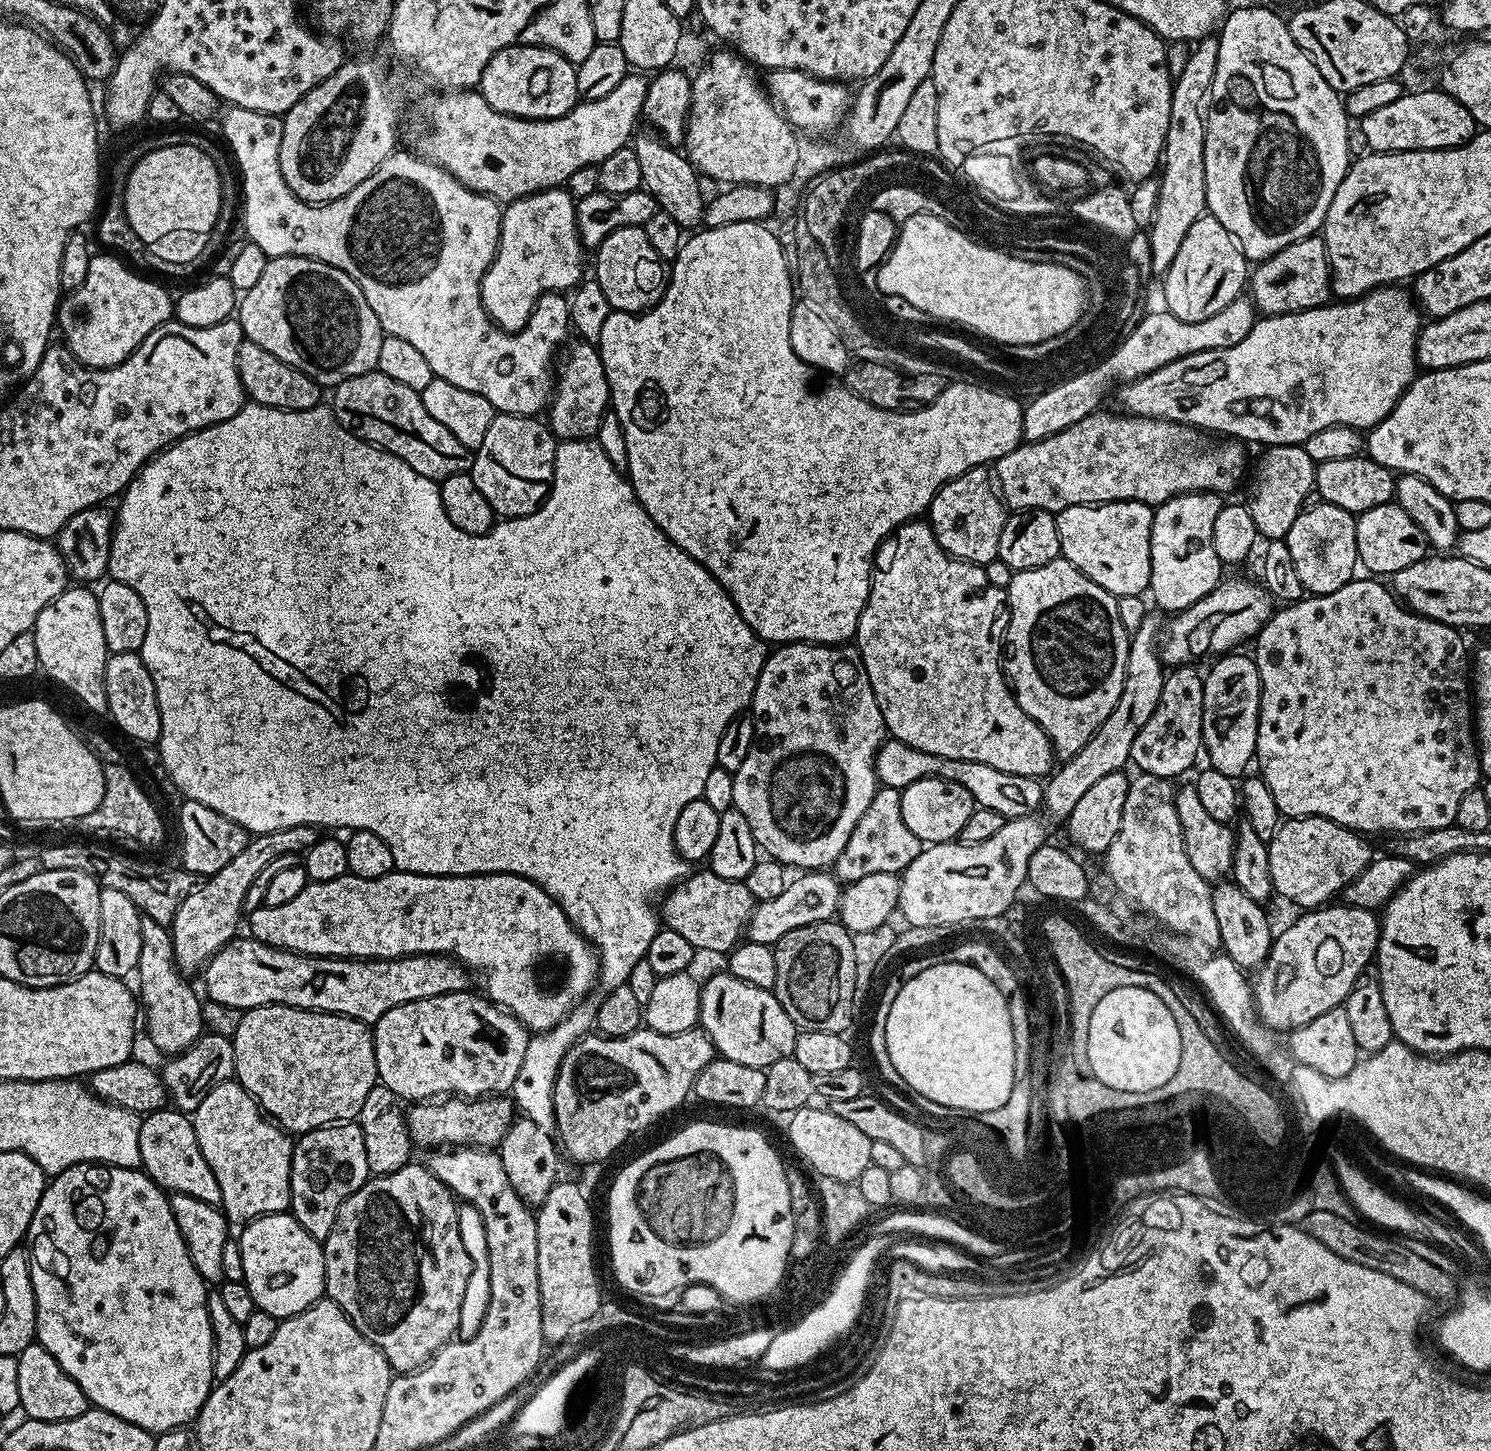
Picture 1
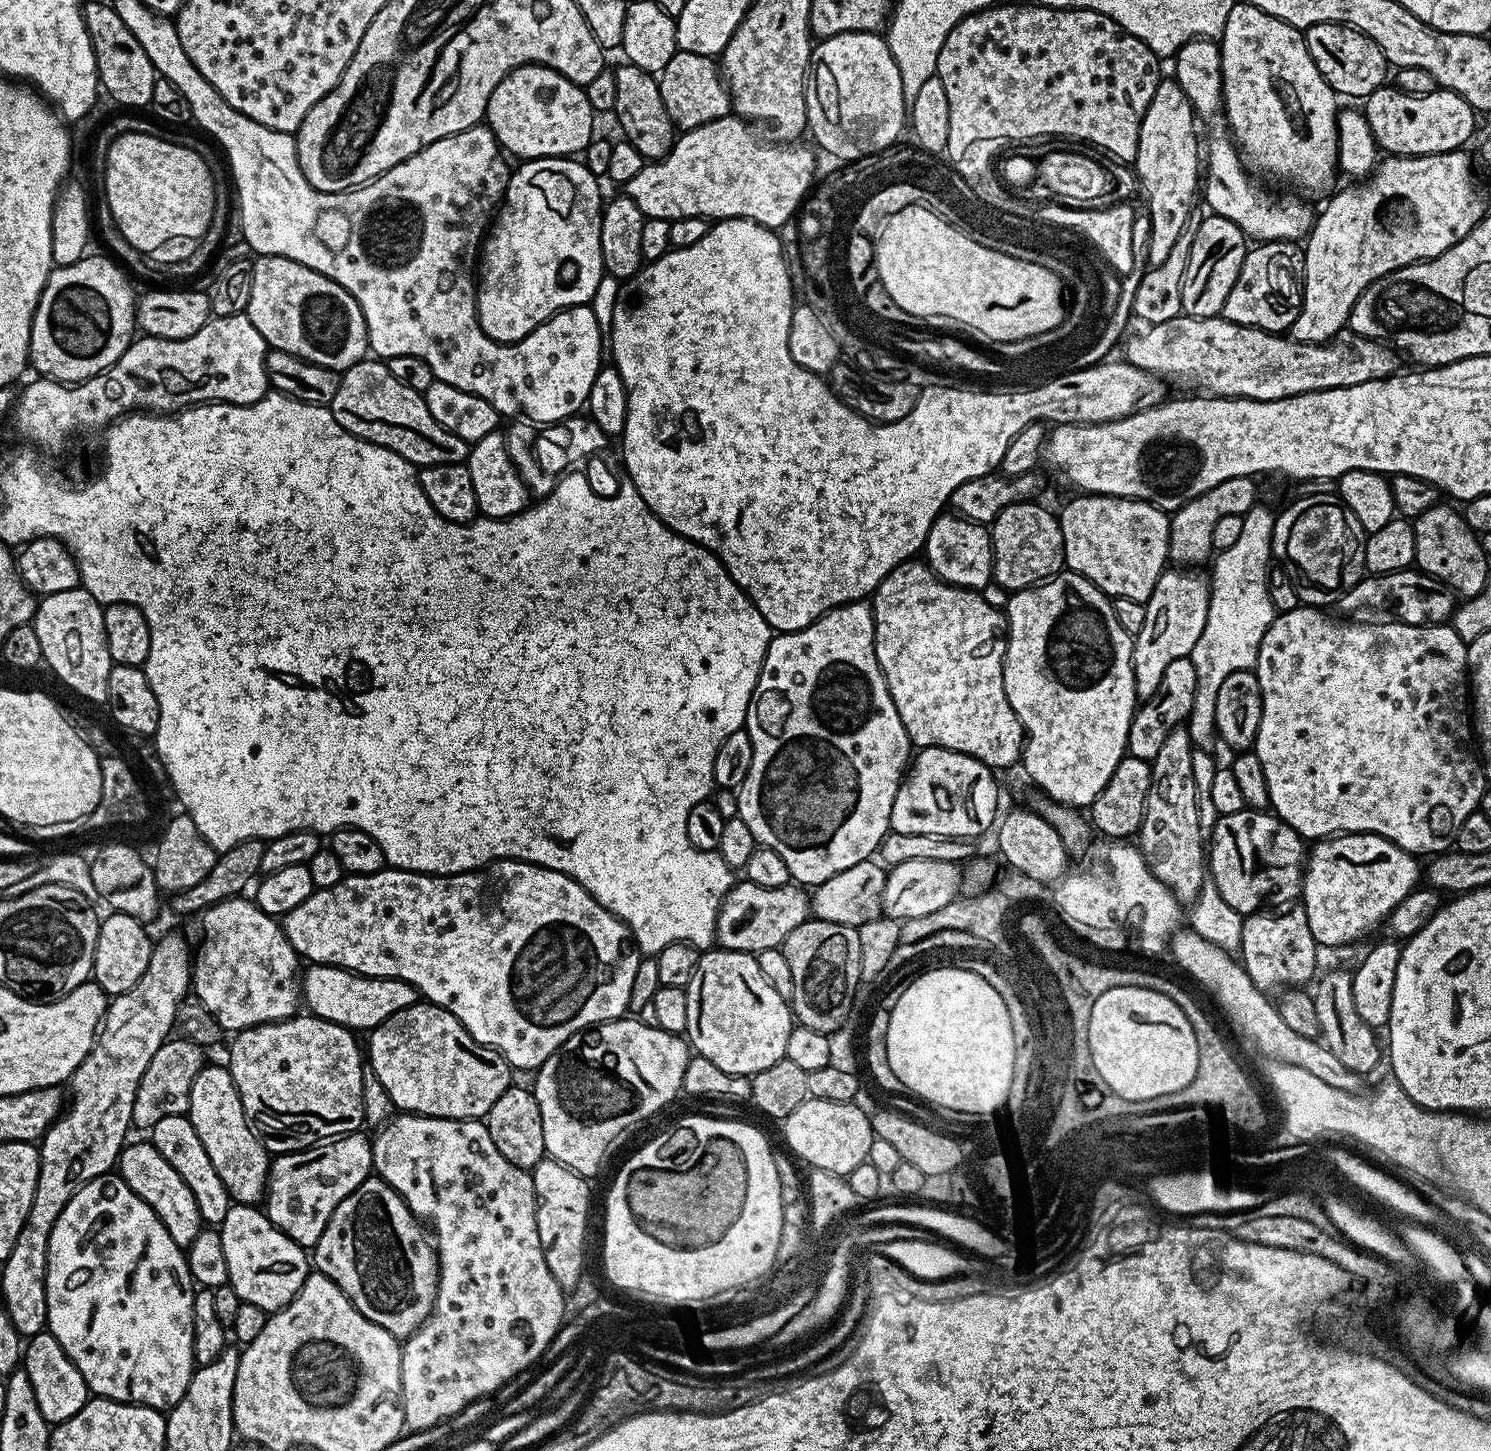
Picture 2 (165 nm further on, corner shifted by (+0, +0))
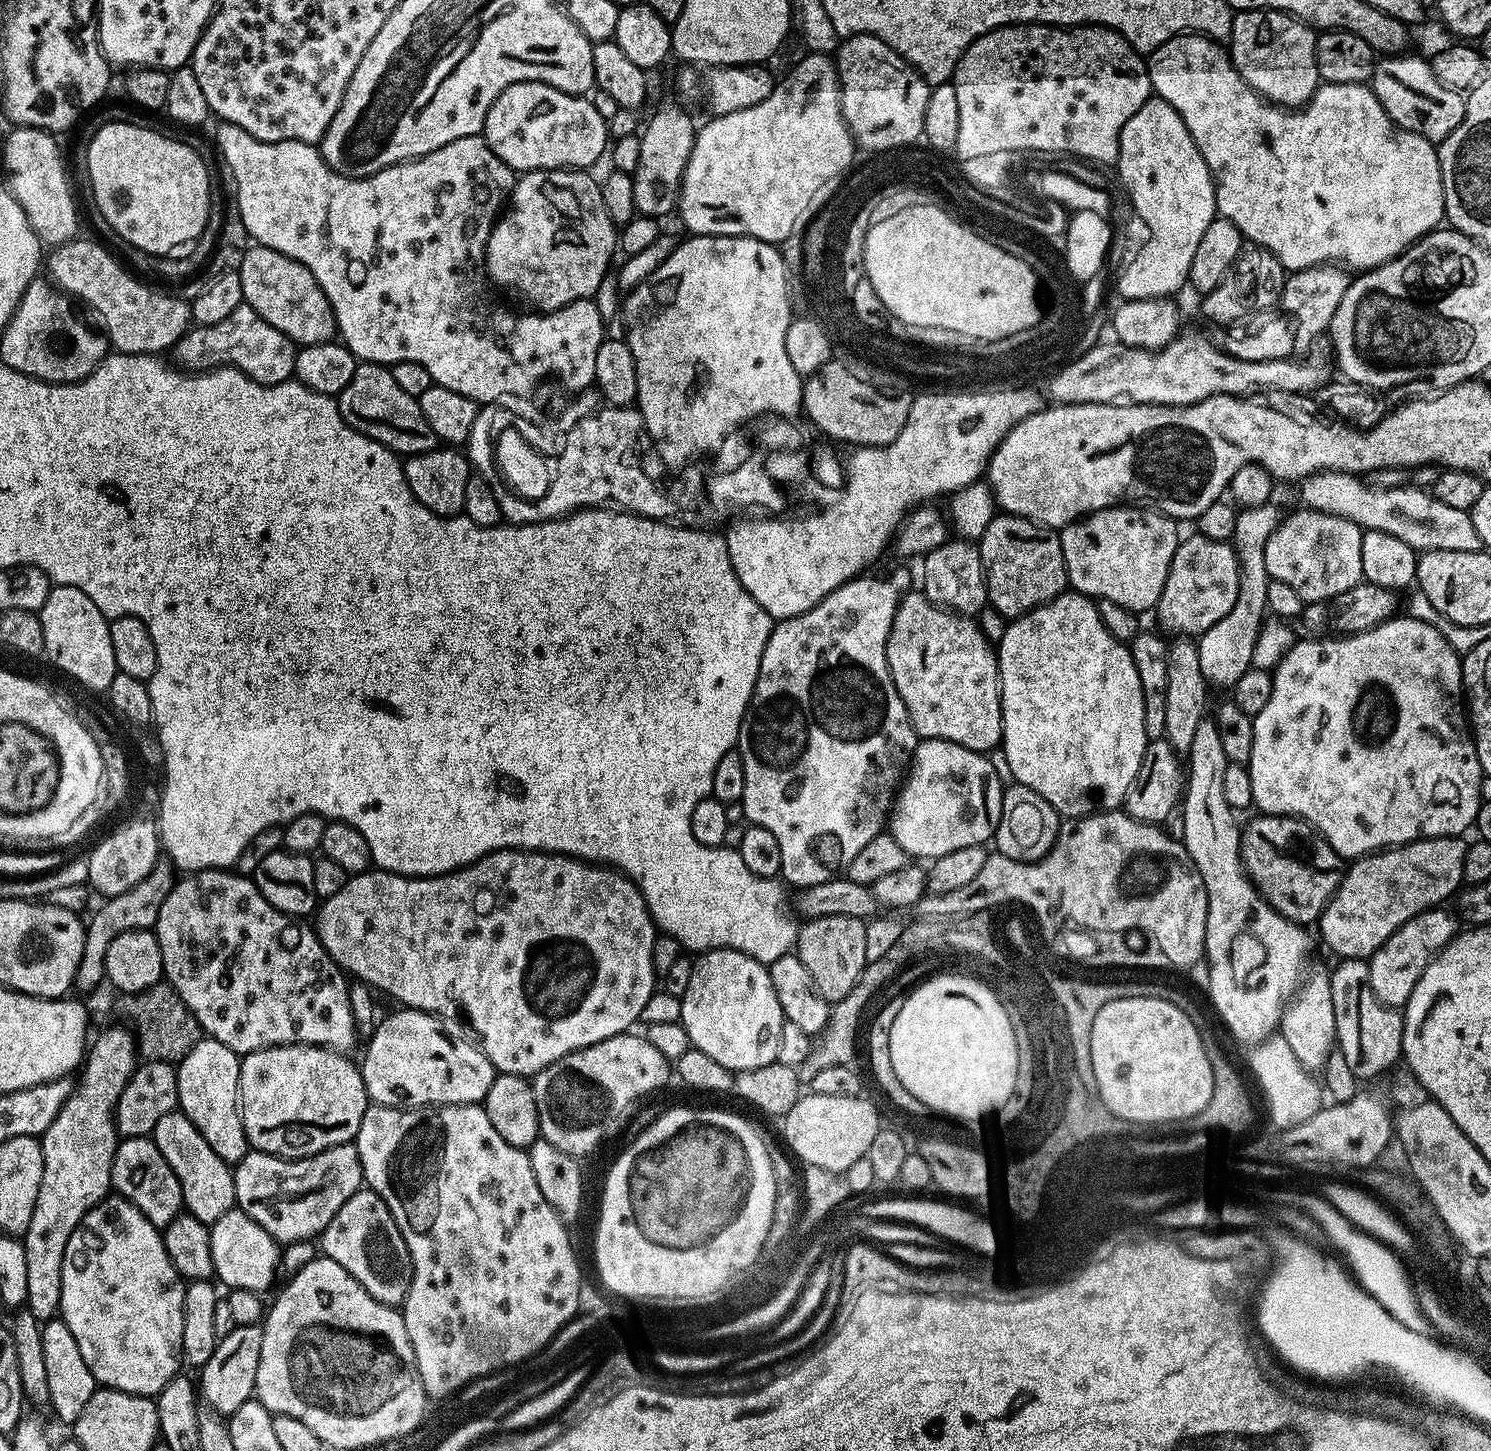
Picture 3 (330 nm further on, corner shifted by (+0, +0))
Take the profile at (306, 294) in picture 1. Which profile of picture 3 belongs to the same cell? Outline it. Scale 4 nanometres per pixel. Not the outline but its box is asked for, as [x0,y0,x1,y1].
[239,246,337,345]

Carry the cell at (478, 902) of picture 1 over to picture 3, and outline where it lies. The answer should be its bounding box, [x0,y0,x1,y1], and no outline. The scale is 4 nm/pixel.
[314,848,658,1078]

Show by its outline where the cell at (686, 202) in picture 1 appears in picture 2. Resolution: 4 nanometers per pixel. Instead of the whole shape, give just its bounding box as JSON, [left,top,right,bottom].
[614,62,674,162]

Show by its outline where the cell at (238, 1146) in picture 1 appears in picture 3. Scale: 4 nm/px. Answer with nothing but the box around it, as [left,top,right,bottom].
[176,1038,249,1166]

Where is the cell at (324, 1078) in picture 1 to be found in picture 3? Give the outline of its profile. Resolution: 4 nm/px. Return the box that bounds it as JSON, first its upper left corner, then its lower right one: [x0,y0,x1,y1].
[240,1044,370,1160]

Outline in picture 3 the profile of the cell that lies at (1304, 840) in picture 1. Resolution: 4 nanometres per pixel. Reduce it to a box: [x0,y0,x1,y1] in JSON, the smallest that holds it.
[1318,836,1468,960]

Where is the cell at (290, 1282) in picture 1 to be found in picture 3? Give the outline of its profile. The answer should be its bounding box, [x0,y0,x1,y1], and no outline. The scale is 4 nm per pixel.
[210,1210,281,1293]

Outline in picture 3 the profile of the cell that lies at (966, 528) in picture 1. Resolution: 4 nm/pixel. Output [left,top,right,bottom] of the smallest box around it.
[923,538,989,617]

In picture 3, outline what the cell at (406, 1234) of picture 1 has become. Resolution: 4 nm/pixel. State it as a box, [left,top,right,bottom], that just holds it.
[318,1190,412,1305]

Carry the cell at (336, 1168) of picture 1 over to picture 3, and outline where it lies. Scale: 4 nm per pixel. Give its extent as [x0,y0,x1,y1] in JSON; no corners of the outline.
[234,1143,364,1245]

